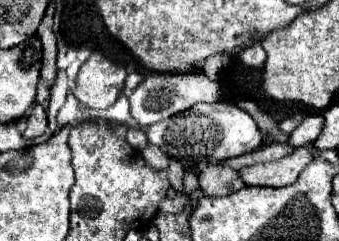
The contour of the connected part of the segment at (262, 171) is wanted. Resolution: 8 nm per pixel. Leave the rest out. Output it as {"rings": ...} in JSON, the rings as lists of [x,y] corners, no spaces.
{"rings":[[[306,144],[298,150],[294,150],[290,156],[278,160],[278,162],[266,162],[266,164],[254,164],[240,170],[240,176],[246,186],[288,186],[294,184],[300,172],[310,164],[312,156],[312,144]]]}

